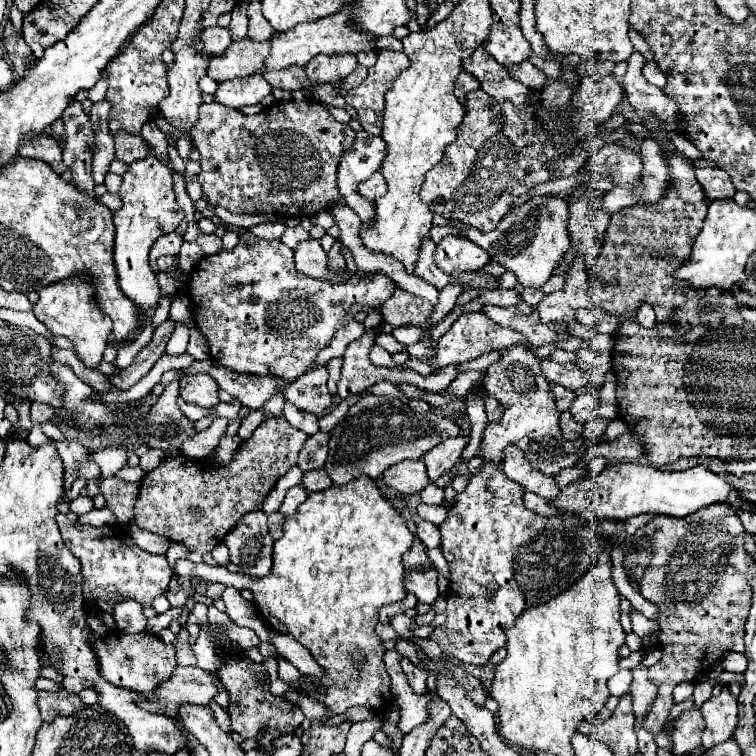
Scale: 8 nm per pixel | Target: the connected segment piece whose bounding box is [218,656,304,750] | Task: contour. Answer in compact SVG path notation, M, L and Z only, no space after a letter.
M228 656L228 658L224 658L222 668L218 670L218 676L220 676L222 684L226 686L226 690L230 694L228 714L230 714L230 720L232 720L232 730L238 732L244 740L248 740L248 738L258 738L260 730L266 728L266 736L260 738L260 746L270 750L270 742L274 738L286 734L286 732L294 732L302 724L304 714L296 704L292 704L292 702L288 702L280 696L272 696L268 692L268 680L264 684L260 684L256 680L258 672L264 672L264 676L268 678L262 664L254 664L250 660L240 658L240 656Z

